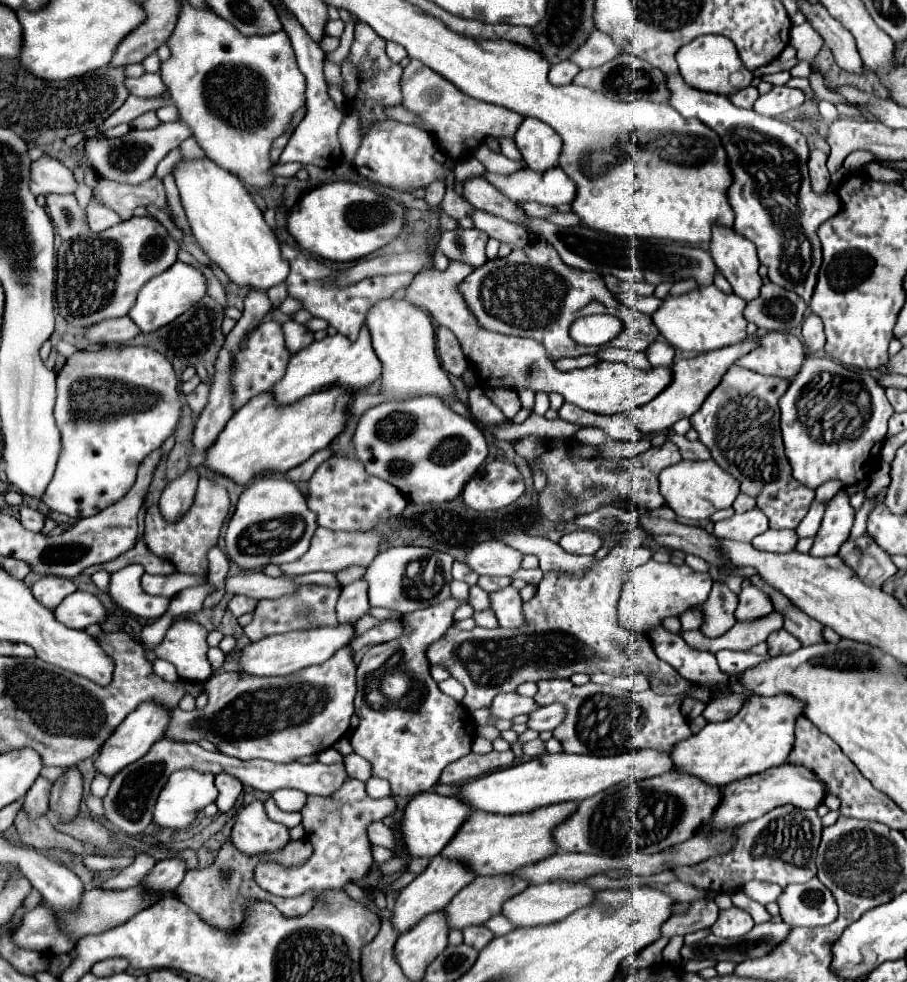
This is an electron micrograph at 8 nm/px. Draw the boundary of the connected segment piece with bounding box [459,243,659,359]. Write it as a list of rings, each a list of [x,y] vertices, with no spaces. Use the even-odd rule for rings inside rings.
[[[531,243],[527,249],[511,251],[511,255],[505,259],[487,261],[487,265],[475,269],[471,277],[461,283],[459,291],[463,293],[481,327],[503,335],[531,337],[535,341],[541,341],[553,359],[595,355],[605,347],[645,351],[659,337],[659,329],[655,329],[655,323],[649,315],[621,305],[617,299],[613,299],[597,273],[575,271],[567,267],[549,245]],[[591,301],[599,301],[603,307],[587,307]],[[593,313],[607,313],[621,319],[623,331],[613,341],[601,347],[577,345],[569,337],[569,327],[575,319]]]

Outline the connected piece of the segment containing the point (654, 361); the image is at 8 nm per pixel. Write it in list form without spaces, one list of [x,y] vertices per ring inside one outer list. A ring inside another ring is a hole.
[[[655,341],[655,345],[651,349],[647,349],[647,357],[653,367],[665,367],[665,365],[671,367],[675,349],[671,345],[667,345],[665,341]]]

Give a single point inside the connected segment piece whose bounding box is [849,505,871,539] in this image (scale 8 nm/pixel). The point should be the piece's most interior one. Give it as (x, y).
(858, 529)

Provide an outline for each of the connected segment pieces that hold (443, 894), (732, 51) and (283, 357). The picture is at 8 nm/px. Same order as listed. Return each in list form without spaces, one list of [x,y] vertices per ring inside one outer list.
[[[441,853],[435,855],[429,863],[429,867],[417,875],[415,881],[411,881],[401,893],[399,893],[399,899],[395,903],[395,909],[393,909],[393,917],[391,917],[391,923],[395,925],[395,929],[399,933],[405,933],[409,931],[415,923],[419,923],[425,915],[433,913],[433,911],[441,911],[445,909],[445,905],[451,903],[451,899],[463,889],[467,887],[477,875],[467,869],[467,865],[459,863],[459,861],[449,861],[447,857],[443,857]]]
[[[701,35],[693,39],[691,43],[683,45],[677,55],[677,67],[679,75],[685,79],[687,85],[709,91],[709,93],[719,93],[719,95],[731,95],[737,93],[739,89],[747,87],[753,79],[749,69],[743,69],[743,63],[739,61],[739,53],[733,45],[733,41],[727,41],[723,35]]]
[[[267,321],[267,323],[261,323],[259,327],[255,327],[249,333],[241,351],[233,357],[231,389],[233,389],[233,407],[235,407],[235,411],[241,409],[251,397],[271,389],[285,375],[289,357],[291,357],[291,353],[285,347],[285,339],[283,339],[283,331],[281,331],[279,323]]]

